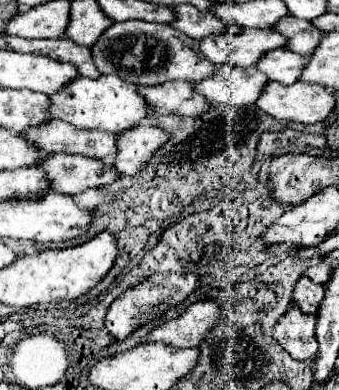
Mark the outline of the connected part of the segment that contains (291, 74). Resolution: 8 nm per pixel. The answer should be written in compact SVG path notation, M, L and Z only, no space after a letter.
M278 48L278 50L266 52L256 62L256 68L262 74L266 74L270 80L276 80L280 84L290 84L290 82L298 80L300 70L304 68L304 62L306 62L306 56L292 54L284 48Z

